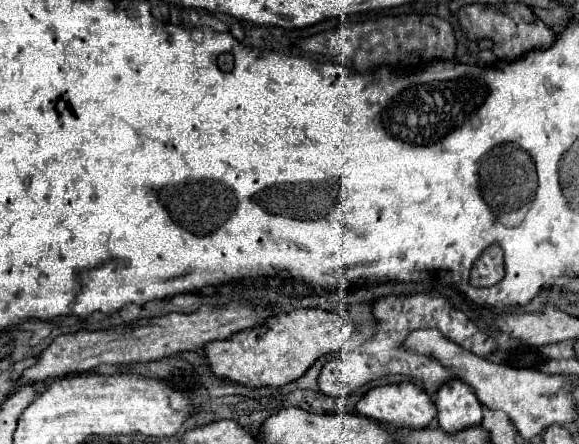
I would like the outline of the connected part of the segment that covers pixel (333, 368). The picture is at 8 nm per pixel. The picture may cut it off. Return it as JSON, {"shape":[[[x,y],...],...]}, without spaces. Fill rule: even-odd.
{"shape":[[[417,294],[417,296],[387,296],[375,302],[373,314],[377,320],[375,332],[369,340],[365,340],[361,346],[353,348],[351,352],[341,352],[333,360],[325,362],[317,376],[319,390],[327,396],[349,396],[353,390],[361,388],[363,384],[387,376],[387,374],[403,374],[409,378],[423,380],[425,390],[429,394],[435,394],[435,390],[447,380],[453,378],[439,362],[433,358],[415,354],[415,352],[405,352],[401,348],[405,336],[415,330],[415,328],[435,328],[435,330],[445,330],[445,336],[449,340],[455,340],[467,350],[477,350],[477,354],[489,354],[491,346],[487,344],[487,334],[481,332],[463,312],[451,308],[451,304],[443,296],[427,296],[427,294]]]}

